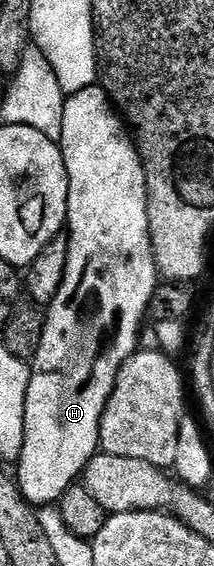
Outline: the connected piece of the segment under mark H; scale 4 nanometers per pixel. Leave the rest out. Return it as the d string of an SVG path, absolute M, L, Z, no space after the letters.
M101 86L66 96L60 147L68 170L65 222L68 260L60 290L56 290L56 298L52 298L44 312L46 325L40 338L40 350L32 361L24 406L24 446L16 461L18 489L23 498L35 506L50 506L61 501L71 484L85 472L90 459L99 455L102 414L125 360L139 351L142 319L147 319L150 299L160 283L150 241L142 156L127 125L111 104L110 95Z

